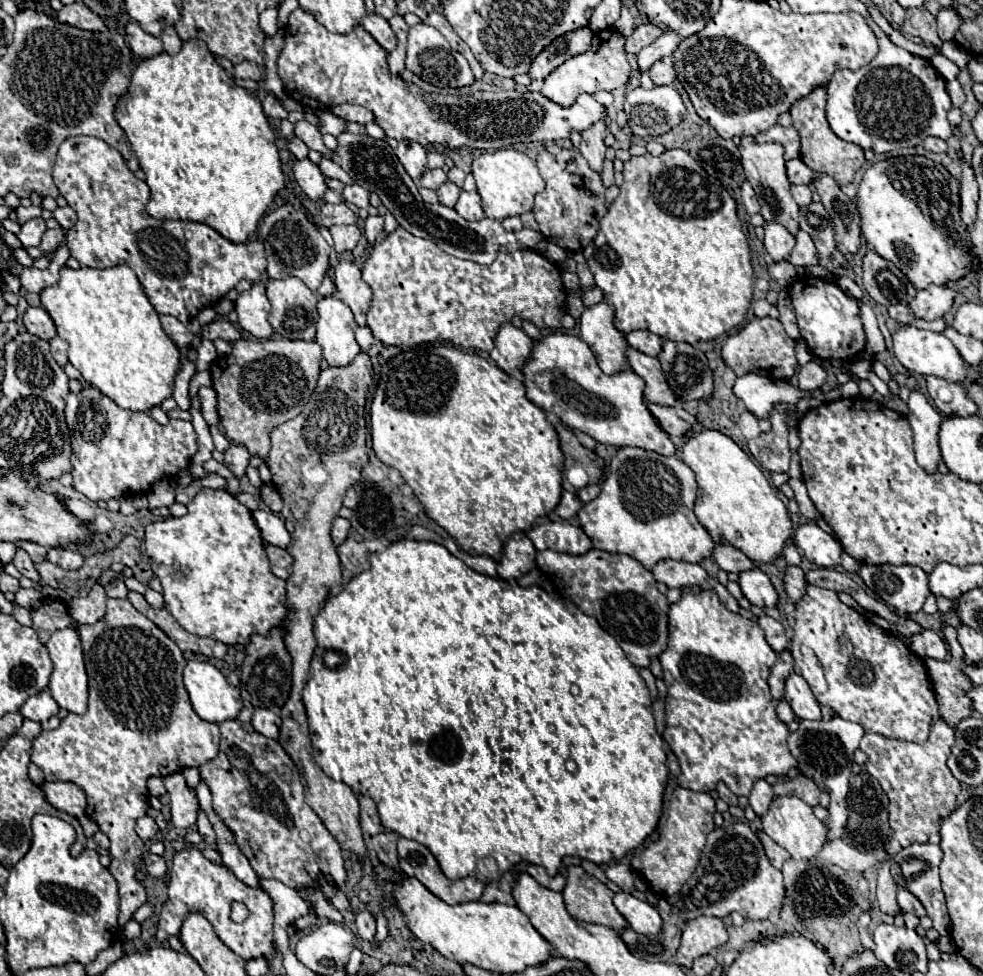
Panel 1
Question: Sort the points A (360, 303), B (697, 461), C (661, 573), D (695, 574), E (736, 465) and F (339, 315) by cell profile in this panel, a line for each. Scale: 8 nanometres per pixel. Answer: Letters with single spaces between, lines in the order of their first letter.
A
B E
C D
F

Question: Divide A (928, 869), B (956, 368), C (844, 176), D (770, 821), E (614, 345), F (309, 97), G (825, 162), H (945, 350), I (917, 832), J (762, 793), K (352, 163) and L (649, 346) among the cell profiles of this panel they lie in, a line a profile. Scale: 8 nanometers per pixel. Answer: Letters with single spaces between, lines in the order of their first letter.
A
B H
C G
D
E
F
I
J
K
L

